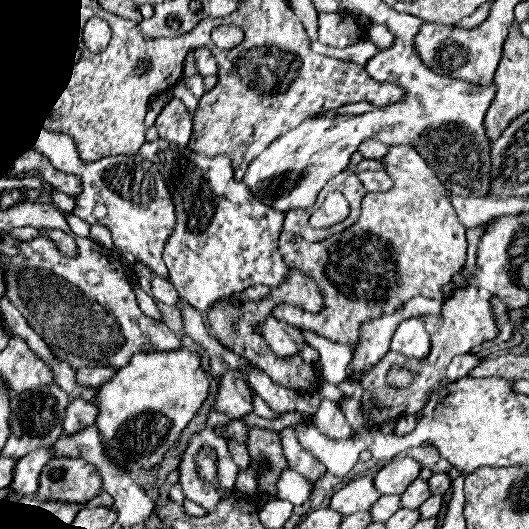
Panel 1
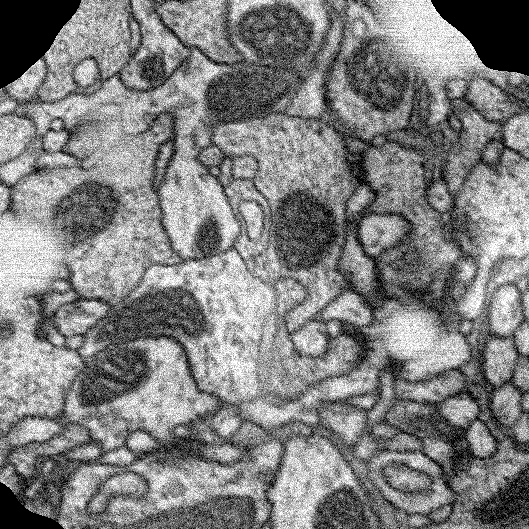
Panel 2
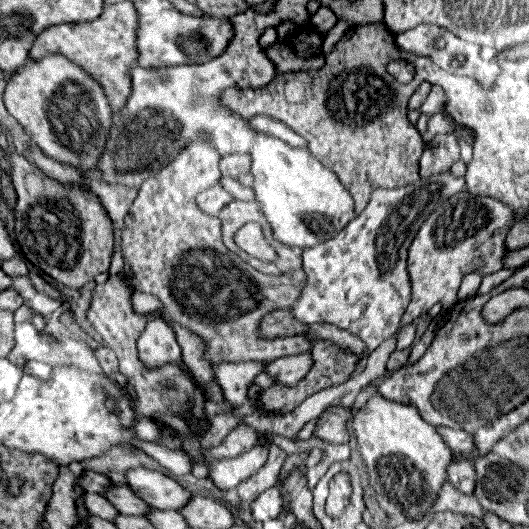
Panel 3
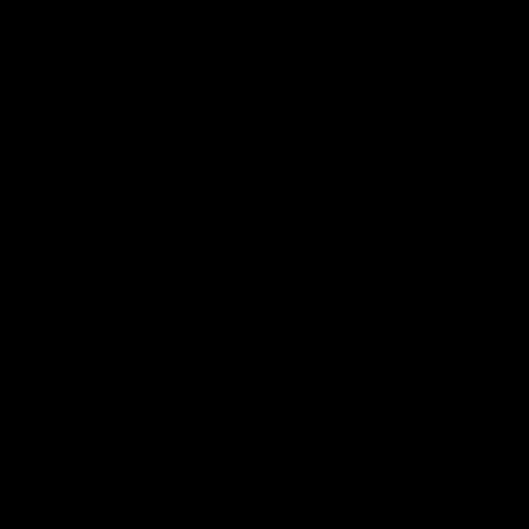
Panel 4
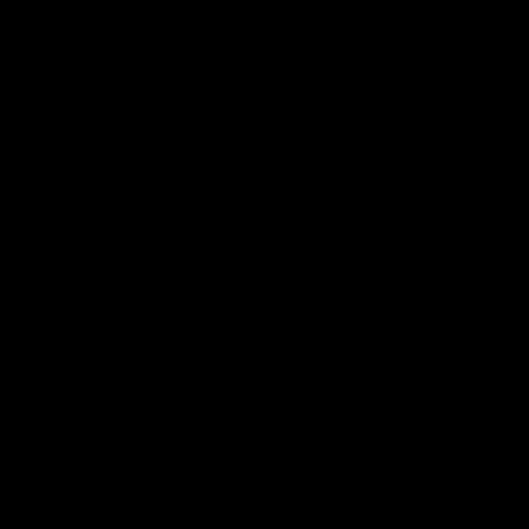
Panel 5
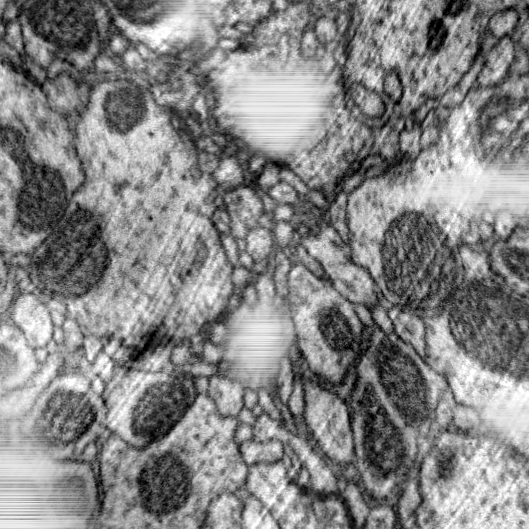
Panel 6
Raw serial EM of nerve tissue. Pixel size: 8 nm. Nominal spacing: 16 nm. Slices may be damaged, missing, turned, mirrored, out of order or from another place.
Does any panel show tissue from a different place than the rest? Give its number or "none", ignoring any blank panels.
6

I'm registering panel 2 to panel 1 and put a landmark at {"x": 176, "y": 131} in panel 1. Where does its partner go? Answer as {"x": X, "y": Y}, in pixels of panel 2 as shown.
{"x": 88, "y": 316}

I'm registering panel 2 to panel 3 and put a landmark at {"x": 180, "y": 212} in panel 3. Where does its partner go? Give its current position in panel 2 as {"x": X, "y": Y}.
{"x": 273, "y": 157}

